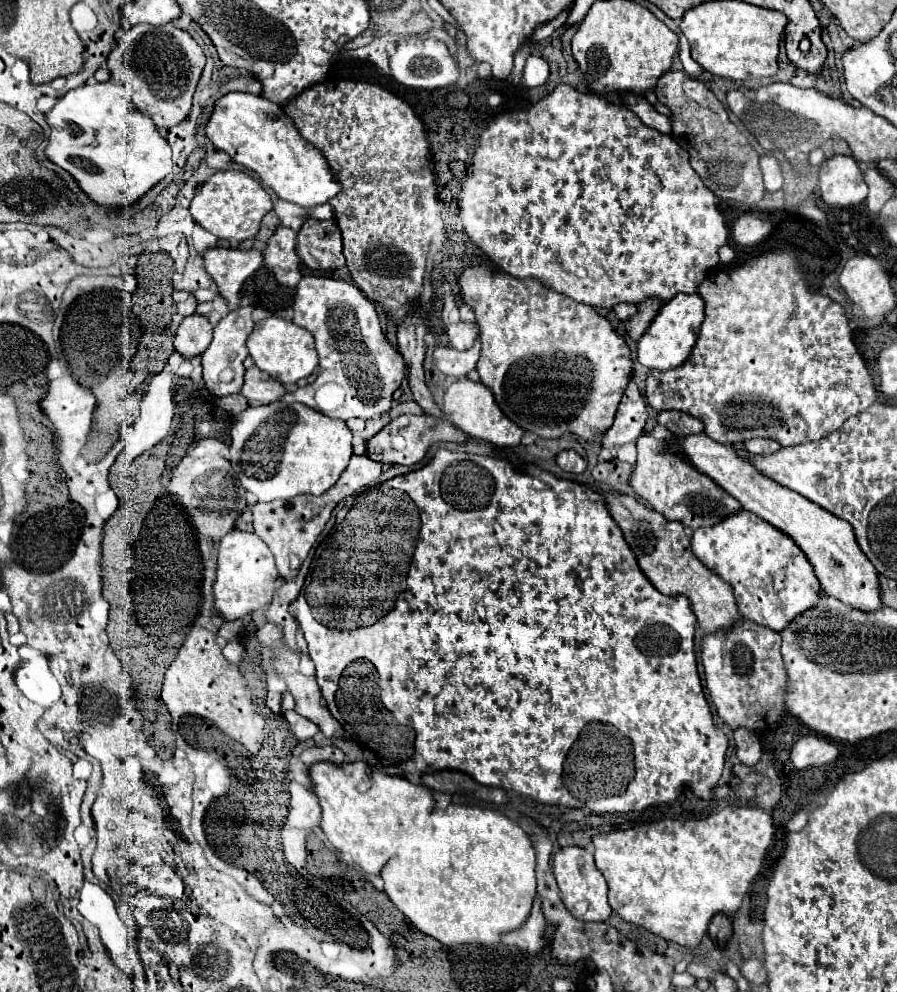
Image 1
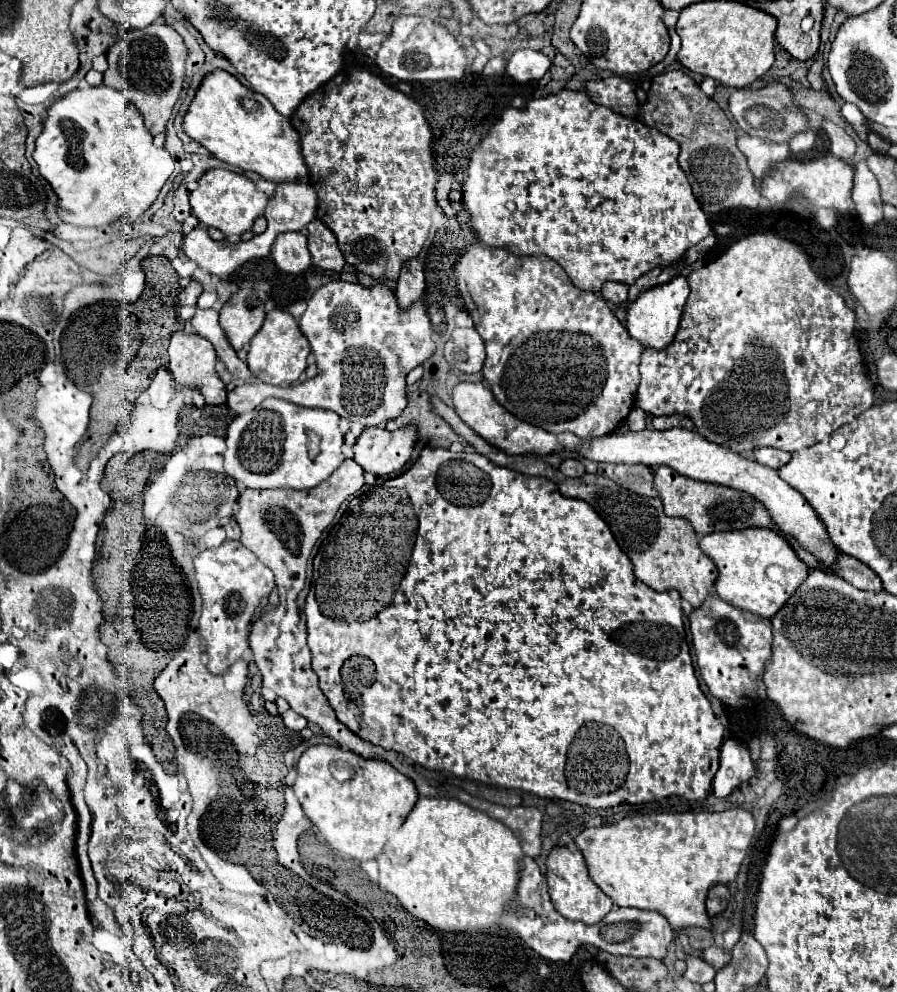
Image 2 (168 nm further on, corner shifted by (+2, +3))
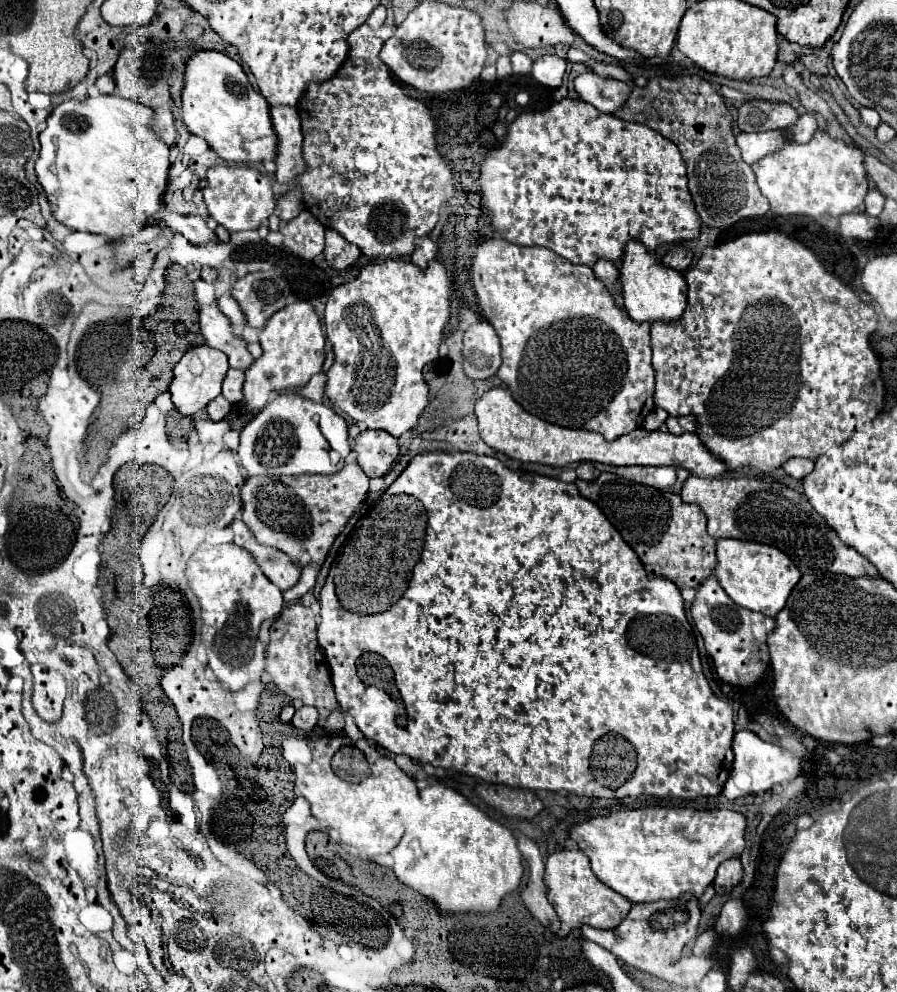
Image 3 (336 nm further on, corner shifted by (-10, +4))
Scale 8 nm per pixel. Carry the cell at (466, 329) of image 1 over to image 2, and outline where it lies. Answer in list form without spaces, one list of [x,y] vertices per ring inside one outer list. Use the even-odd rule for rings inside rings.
[[[457,327],[445,343],[445,359],[461,373],[479,373],[485,361],[485,345],[479,333],[471,327]]]

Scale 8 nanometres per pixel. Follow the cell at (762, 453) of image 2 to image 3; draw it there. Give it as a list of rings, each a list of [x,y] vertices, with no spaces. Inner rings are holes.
[[[789,458],[789,462],[785,462],[783,470],[789,476],[801,480],[803,476],[807,476],[813,470],[813,460],[809,460],[809,458]]]

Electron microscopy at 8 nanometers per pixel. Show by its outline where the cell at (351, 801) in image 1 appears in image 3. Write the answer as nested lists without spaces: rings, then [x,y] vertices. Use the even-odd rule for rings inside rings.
[[[337,736],[335,740],[329,740],[329,738],[321,738],[321,740],[317,740],[315,746],[313,746],[313,748],[315,748],[315,750],[313,750],[313,760],[311,760],[307,766],[299,764],[299,766],[295,768],[295,786],[297,786],[297,790],[307,798],[307,802],[311,804],[311,814],[313,814],[317,820],[325,822],[329,828],[337,830],[341,842],[359,848],[359,850],[361,850],[363,854],[367,854],[367,856],[379,856],[379,854],[387,854],[387,852],[391,852],[391,858],[393,858],[391,868],[393,868],[397,880],[399,880],[401,884],[405,884],[407,888],[415,890],[417,894],[425,896],[427,900],[431,900],[439,910],[443,910],[443,912],[451,912],[451,914],[493,914],[493,912],[499,908],[501,900],[503,900],[509,892],[513,892],[513,890],[521,884],[521,880],[523,880],[523,872],[525,872],[525,868],[523,868],[523,860],[521,860],[521,850],[517,848],[517,836],[515,836],[507,826],[503,826],[503,824],[495,822],[493,818],[489,818],[481,808],[473,806],[473,804],[471,804],[463,794],[459,794],[459,792],[453,790],[453,788],[447,788],[447,786],[435,784],[435,786],[423,786],[421,792],[419,792],[415,780],[413,780],[411,776],[407,776],[407,774],[405,774],[405,772],[395,764],[393,758],[387,758],[387,756],[381,754],[375,746],[367,744],[365,740],[357,742],[357,746],[359,746],[361,752],[367,756],[367,762],[369,762],[369,766],[371,766],[371,776],[365,778],[363,782],[357,782],[357,784],[351,784],[351,782],[341,780],[339,776],[335,776],[335,772],[333,772],[333,768],[331,768],[331,756],[333,756],[333,752],[335,752],[341,744],[351,744],[351,742],[349,742],[345,736]]]

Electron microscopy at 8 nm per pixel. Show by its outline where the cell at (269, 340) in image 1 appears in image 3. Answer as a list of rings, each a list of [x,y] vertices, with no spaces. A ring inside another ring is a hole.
[[[306,300],[297,301],[275,312],[267,326],[259,332],[259,344],[263,348],[263,356],[257,358],[249,370],[245,372],[243,384],[243,406],[247,410],[259,410],[267,404],[267,396],[271,390],[287,390],[305,386],[313,374],[317,374],[325,360],[325,332],[319,316],[313,306]]]

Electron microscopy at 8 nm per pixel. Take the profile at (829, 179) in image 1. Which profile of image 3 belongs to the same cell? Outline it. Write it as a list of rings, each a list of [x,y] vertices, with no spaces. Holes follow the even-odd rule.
[[[817,130],[809,144],[787,140],[783,150],[765,156],[753,166],[761,194],[769,200],[771,210],[781,216],[805,214],[827,228],[839,226],[839,214],[863,212],[863,196],[869,188],[859,148],[849,148],[841,140],[829,138]]]

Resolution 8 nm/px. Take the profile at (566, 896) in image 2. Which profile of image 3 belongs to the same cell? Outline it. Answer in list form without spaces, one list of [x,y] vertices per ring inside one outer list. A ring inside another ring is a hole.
[[[559,850],[551,854],[545,862],[545,884],[549,888],[549,902],[563,922],[563,936],[571,928],[579,928],[581,924],[603,930],[615,928],[631,908],[631,902],[627,898],[605,886],[593,874],[589,858],[581,850]]]

